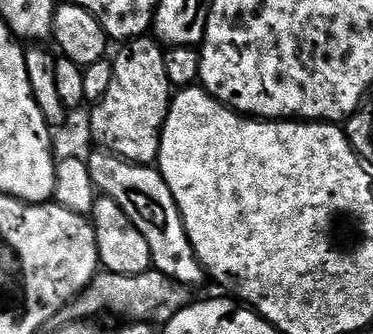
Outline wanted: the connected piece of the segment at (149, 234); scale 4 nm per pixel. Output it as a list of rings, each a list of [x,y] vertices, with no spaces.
[[[108,152],[96,153],[87,158],[91,180],[104,197],[115,200],[115,204],[123,208],[130,224],[143,232],[143,240],[147,240],[147,248],[151,248],[152,269],[181,286],[196,288],[201,281],[206,281],[207,275],[193,255],[175,196],[171,196],[171,188],[167,188],[160,170],[153,166],[136,166]]]

